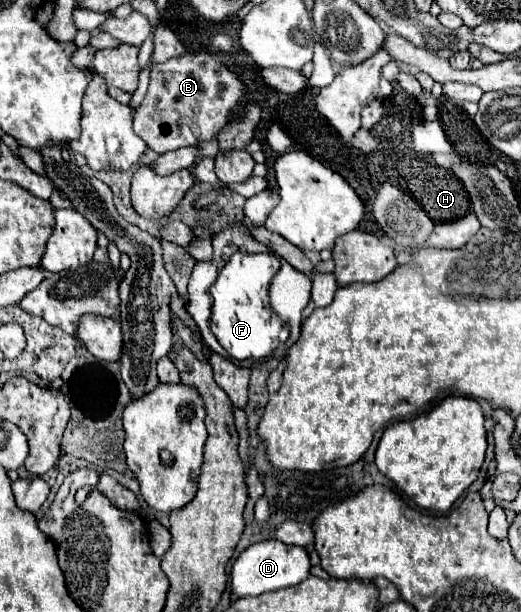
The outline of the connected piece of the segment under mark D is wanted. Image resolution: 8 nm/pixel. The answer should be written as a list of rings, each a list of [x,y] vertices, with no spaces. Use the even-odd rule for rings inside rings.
[[[264,540],[248,546],[232,566],[232,594],[236,596],[260,596],[264,592],[298,586],[310,576],[310,556],[302,546],[288,546],[280,540]]]

